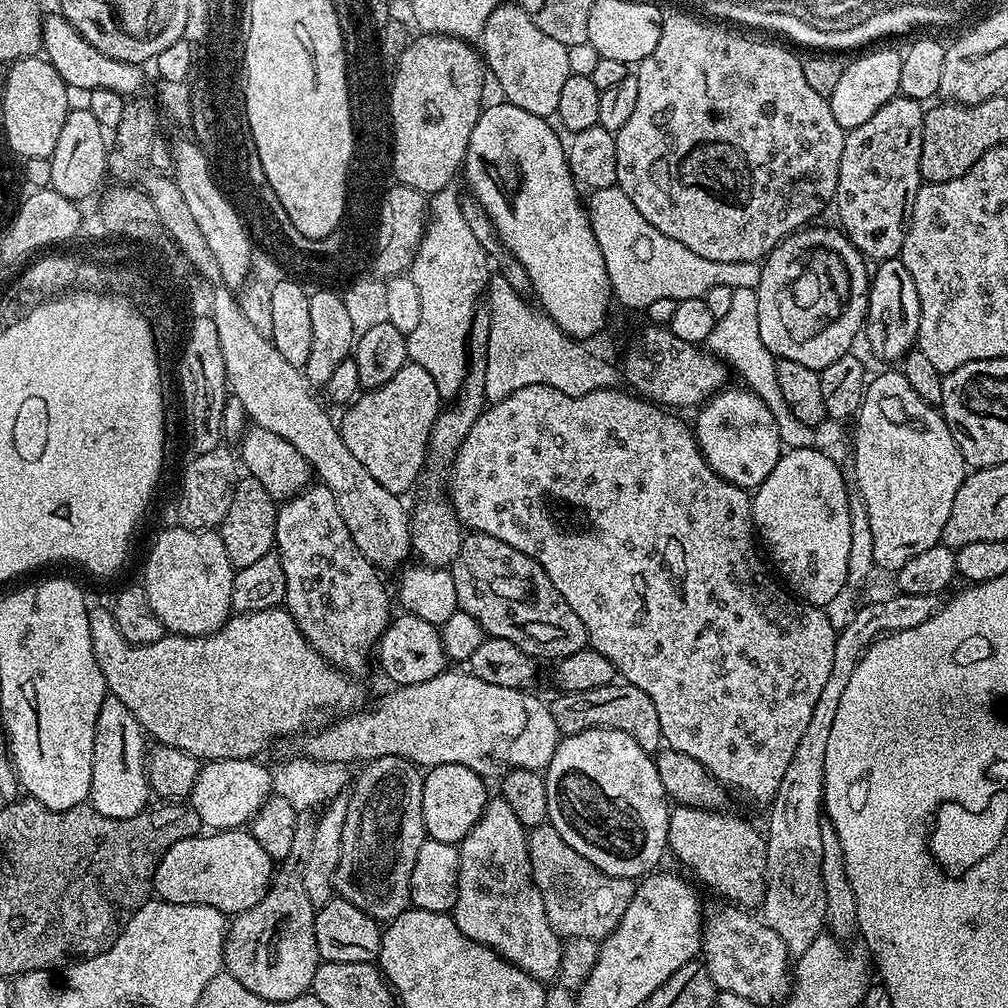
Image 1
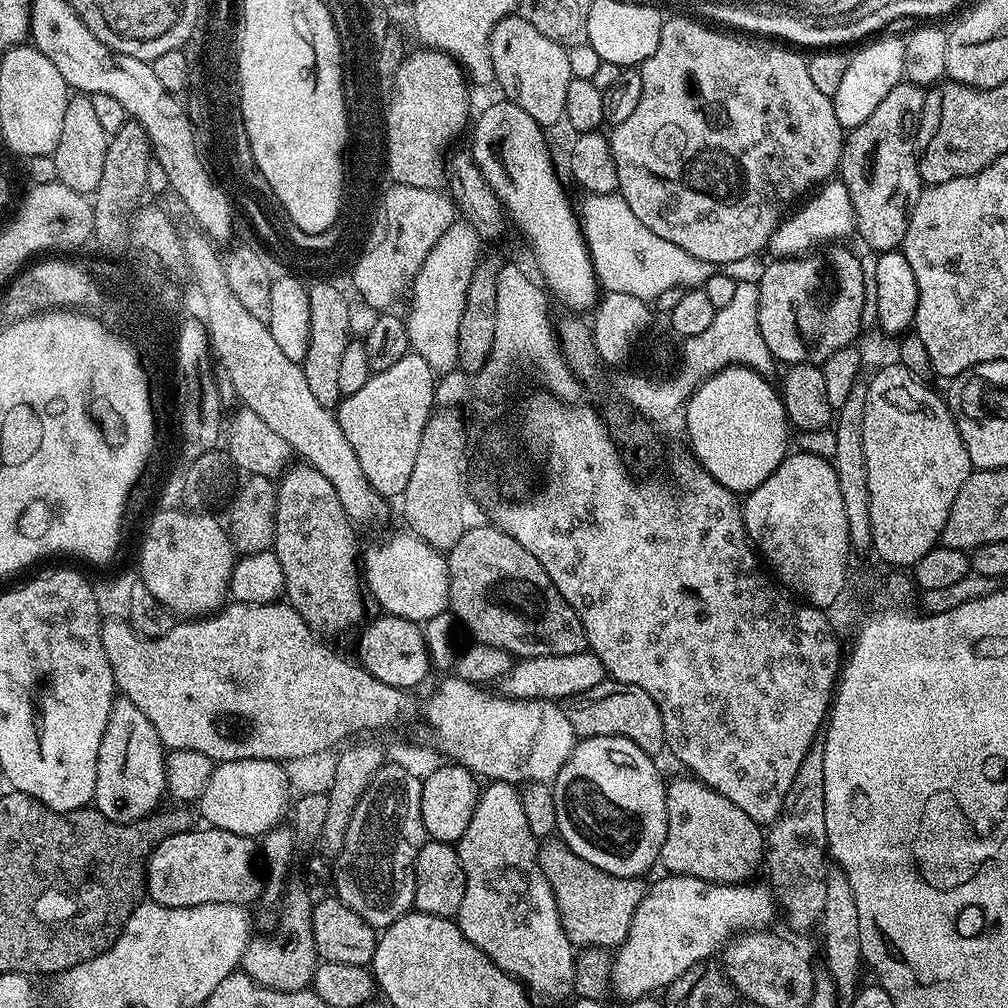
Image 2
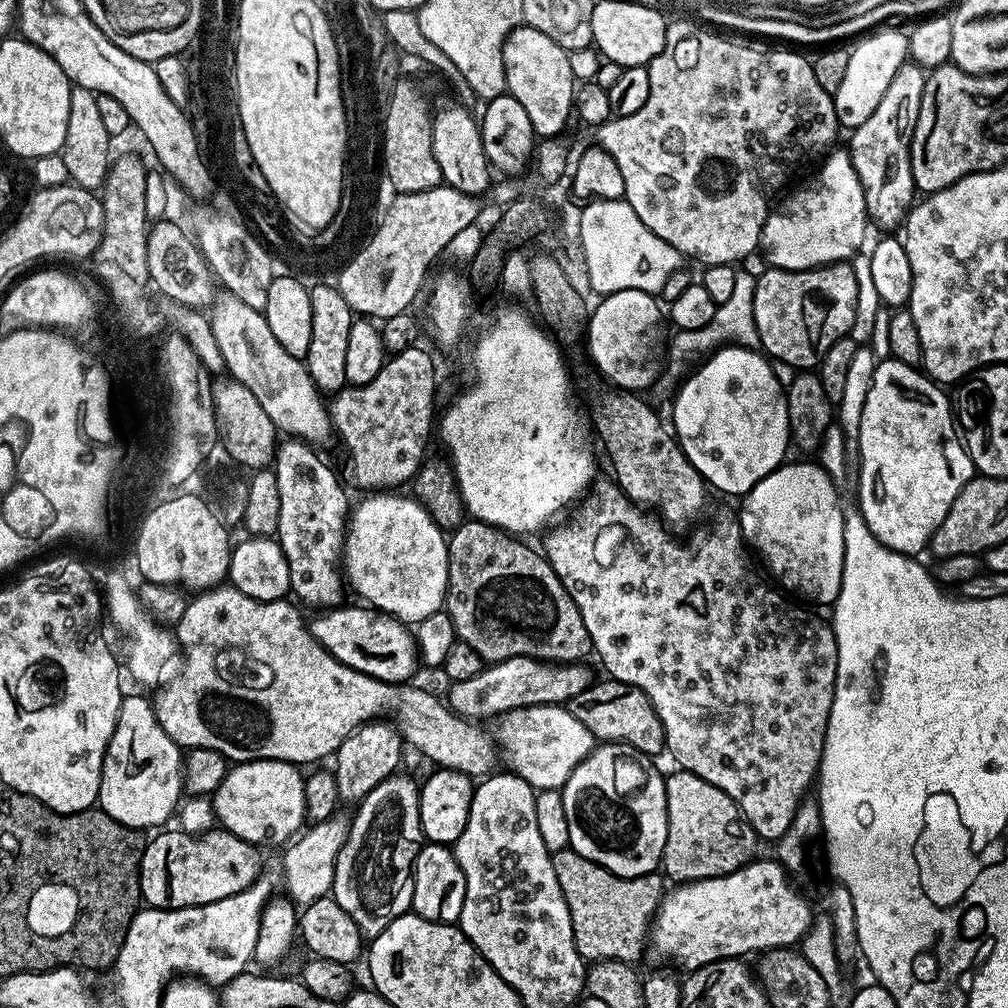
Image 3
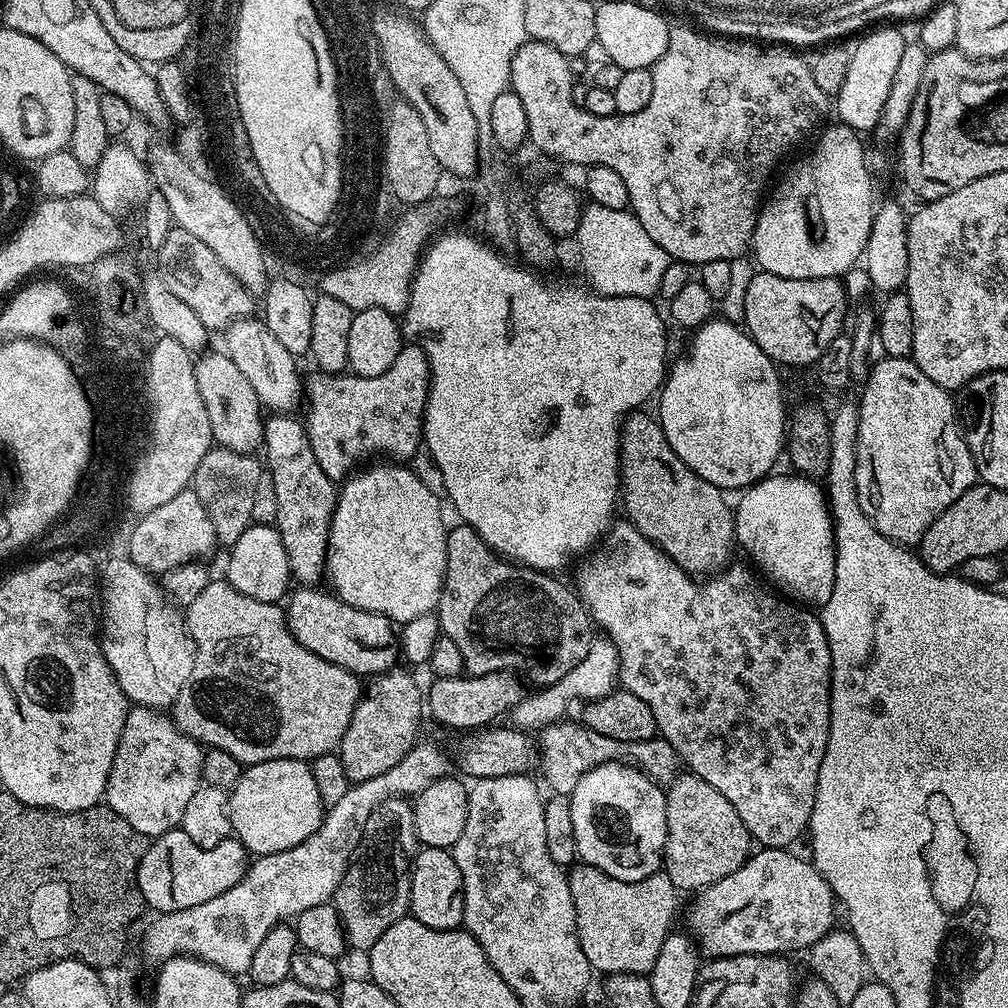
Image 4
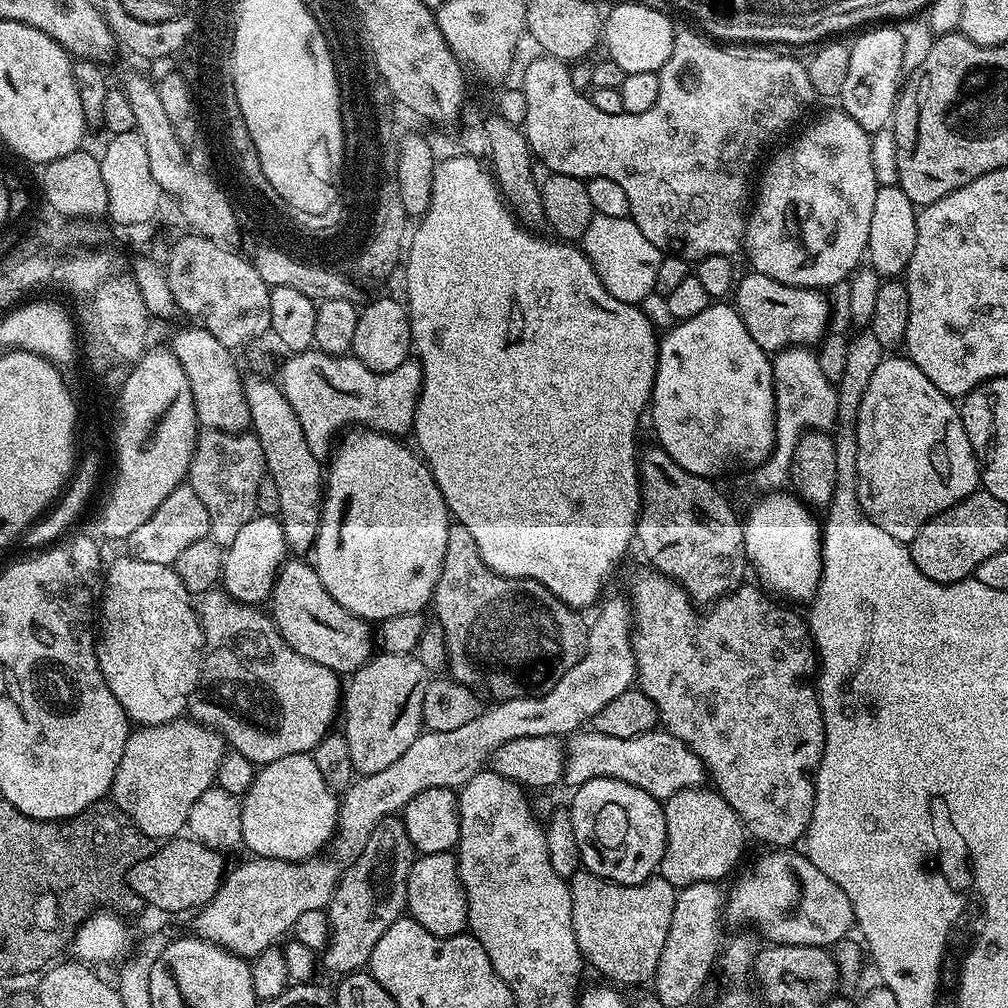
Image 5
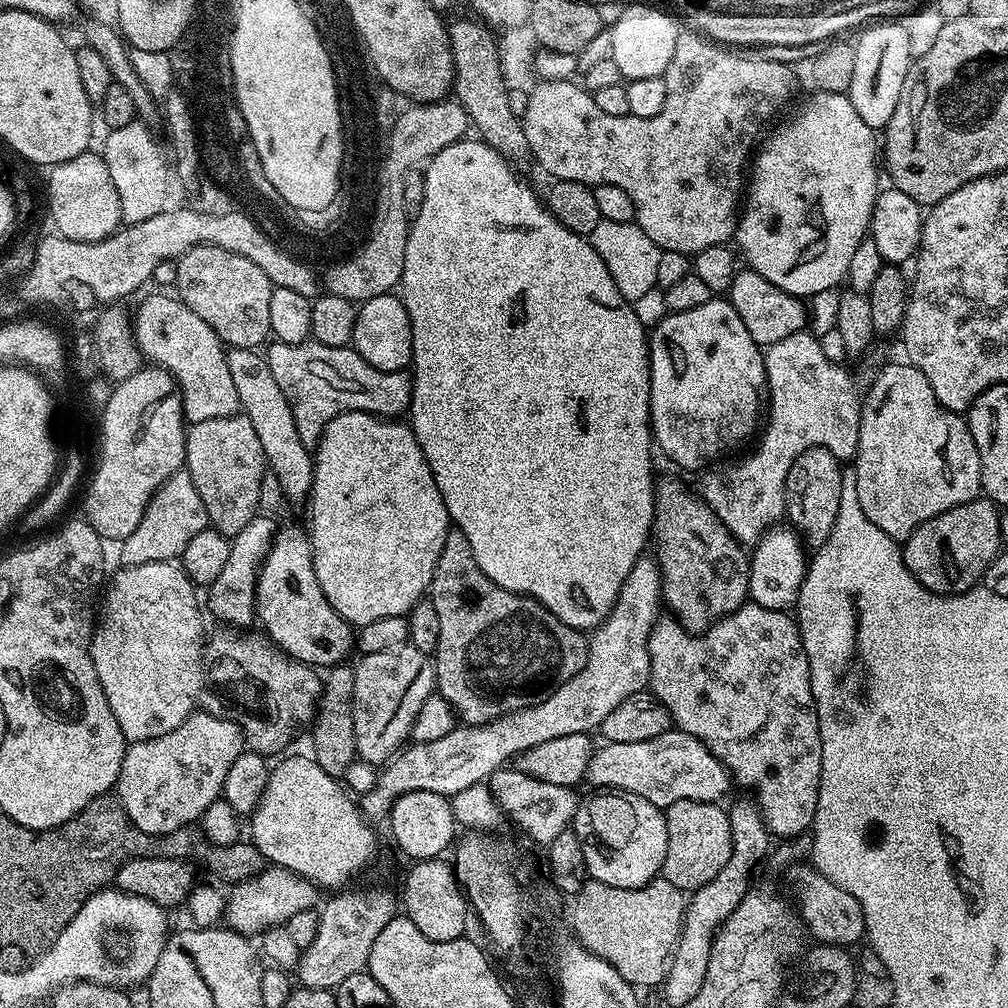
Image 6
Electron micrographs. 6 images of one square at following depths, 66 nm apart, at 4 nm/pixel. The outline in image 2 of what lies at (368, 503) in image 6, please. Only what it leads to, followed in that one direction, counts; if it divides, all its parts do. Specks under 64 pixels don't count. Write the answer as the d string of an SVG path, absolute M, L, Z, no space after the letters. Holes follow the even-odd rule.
M411 530L396 532L381 544L372 544L362 552L362 580L366 592L381 604L389 616L423 622L434 614L449 611L448 561L445 553L418 538Z

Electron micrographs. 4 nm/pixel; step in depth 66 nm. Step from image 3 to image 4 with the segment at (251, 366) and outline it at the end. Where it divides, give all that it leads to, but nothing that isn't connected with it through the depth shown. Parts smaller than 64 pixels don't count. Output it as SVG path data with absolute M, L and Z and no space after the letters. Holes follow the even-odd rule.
M245 318L235 320L229 324L226 331L223 333L224 345L223 351L234 362L234 366L238 366L238 370L242 370L243 376L249 380L250 386L254 386L254 394L258 394L261 405L265 409L271 410L276 414L288 414L292 408L301 407L302 404L302 375L296 369L298 364L297 357L290 354L290 350L286 350L286 346L282 346L282 342L278 342L278 338L274 338L274 334L270 334L270 330L265 326L263 319L260 318Z

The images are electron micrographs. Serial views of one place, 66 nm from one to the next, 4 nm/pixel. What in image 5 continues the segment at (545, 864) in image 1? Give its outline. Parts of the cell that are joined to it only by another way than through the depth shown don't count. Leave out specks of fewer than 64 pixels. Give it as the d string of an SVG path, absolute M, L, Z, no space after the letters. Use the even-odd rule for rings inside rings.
M581 870L571 877L570 887L574 938L578 938L578 950L583 954L587 967L597 968L608 979L605 981L616 986L655 981L662 948L666 946L666 936L670 934L670 920L674 918L678 889L663 878L649 878L643 884L615 884L587 870Z

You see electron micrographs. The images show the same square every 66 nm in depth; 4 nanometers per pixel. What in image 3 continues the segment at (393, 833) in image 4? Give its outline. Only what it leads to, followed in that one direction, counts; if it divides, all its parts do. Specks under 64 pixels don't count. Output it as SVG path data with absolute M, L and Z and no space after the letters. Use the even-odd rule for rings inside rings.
M393 774L388 776L384 781L378 782L376 786L366 796L355 805L356 816L351 817L352 825L348 831L346 842L342 846L342 850L336 856L336 865L334 866L334 878L332 879L331 897L338 902L338 906L342 906L342 910L346 910L346 914L350 914L350 918L354 920L360 931L360 935L365 938L371 938L379 934L382 930L386 930L386 926L390 926L390 922L394 922L394 918L404 915L412 906L412 865L416 863L416 855L419 854L422 845L425 843L424 832L420 828L420 789L417 781L412 781L408 776L400 776L401 774Z

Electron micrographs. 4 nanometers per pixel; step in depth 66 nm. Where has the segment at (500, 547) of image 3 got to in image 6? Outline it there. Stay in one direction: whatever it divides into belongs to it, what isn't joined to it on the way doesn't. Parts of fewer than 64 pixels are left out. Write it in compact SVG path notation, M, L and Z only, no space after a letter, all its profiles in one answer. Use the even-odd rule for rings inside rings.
M449 527L438 566L434 570L430 598L438 610L438 646L434 653L435 691L446 698L465 725L488 724L499 716L541 704L558 686L570 682L586 666L589 637L579 628L562 623L531 596L520 596L495 584L474 562L470 542L458 527Z

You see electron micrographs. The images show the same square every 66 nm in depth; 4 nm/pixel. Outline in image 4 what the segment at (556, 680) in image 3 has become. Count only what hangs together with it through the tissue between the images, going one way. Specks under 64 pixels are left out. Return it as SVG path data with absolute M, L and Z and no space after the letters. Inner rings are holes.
M491 672L485 676L461 674L454 678L436 678L426 688L426 712L444 728L483 730L495 725L500 715L511 713L526 695L526 684L511 672ZM525 688L525 689L524 689Z

